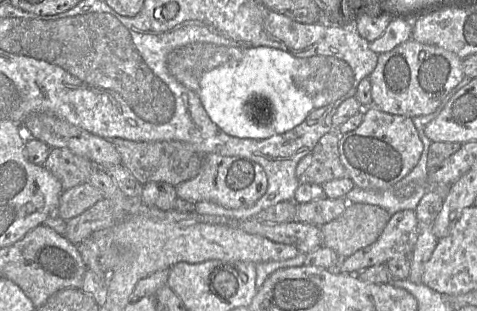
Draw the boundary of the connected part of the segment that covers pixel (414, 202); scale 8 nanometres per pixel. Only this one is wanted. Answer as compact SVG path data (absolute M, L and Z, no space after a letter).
M448 93L445 96L433 113L412 118L424 147L420 160L412 171L388 190L366 191L355 186L345 196L347 203L364 203L379 206L390 215L402 210L416 210L420 200L429 190L428 151L432 141L426 136L424 129L444 109L447 104L445 99L450 94Z

